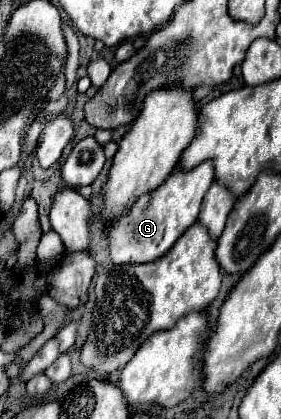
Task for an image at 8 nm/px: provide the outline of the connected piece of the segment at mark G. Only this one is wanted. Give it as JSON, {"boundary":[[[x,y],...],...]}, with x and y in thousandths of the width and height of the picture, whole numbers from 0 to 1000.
{"boundary":[[[719,387],[690,406],[641,406],[626,401],[591,434],[534,463],[512,463],[470,501],[413,525],[391,549],[391,611],[406,630],[456,630],[456,625],[541,625],[591,606],[612,582],[705,525],[712,482],[740,458],[747,439],[762,434],[762,391]]]}

